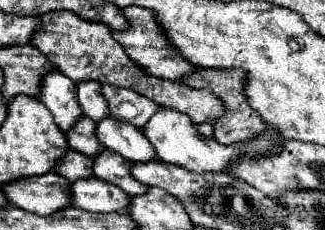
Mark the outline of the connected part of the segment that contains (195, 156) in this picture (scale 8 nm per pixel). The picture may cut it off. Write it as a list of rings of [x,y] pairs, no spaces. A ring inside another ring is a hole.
[[[173,109],[157,111],[145,125],[145,137],[151,141],[151,145],[155,147],[161,161],[171,163],[171,165],[181,165],[193,173],[227,173],[231,161],[235,161],[239,157],[247,157],[247,159],[251,159],[251,157],[257,159],[257,157],[267,157],[267,155],[273,157],[273,155],[281,153],[281,145],[283,145],[281,131],[273,129],[273,127],[267,127],[255,139],[247,139],[247,141],[231,143],[231,145],[219,145],[215,139],[203,137],[187,115],[173,111]]]

